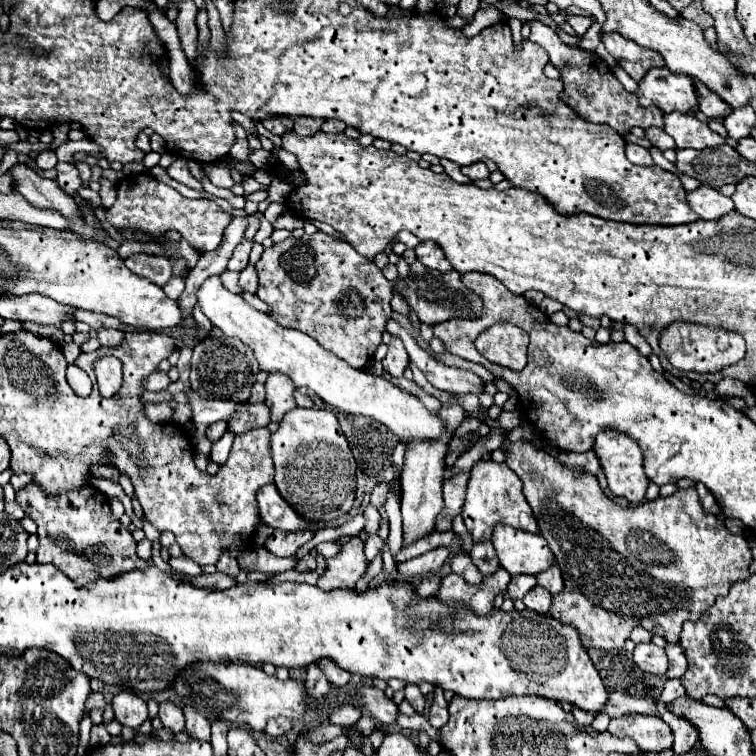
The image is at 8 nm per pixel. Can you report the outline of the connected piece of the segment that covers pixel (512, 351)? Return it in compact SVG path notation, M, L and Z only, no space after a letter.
M496 323L476 337L476 349L490 361L522 369L526 365L528 333L512 323Z

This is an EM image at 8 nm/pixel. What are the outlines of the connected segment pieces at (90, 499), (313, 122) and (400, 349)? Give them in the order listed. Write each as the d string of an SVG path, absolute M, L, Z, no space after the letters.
M30 483L16 491L16 501L38 525L40 549L36 553L38 563L52 563L64 575L72 577L76 585L84 585L94 579L112 579L120 573L144 569L148 563L136 555L136 541L128 527L114 519L108 497L94 487L80 487L74 491L62 491L46 495L38 483Z
M300 117L300 119L294 121L294 133L302 135L302 137L314 135L316 131L320 131L322 123L324 123L324 121L320 121L320 119L310 119L310 117L304 117L304 119L302 119L302 117Z
M392 336L386 356L382 359L382 367L392 377L402 377L404 369L408 367L408 353L406 353L402 341L396 336Z

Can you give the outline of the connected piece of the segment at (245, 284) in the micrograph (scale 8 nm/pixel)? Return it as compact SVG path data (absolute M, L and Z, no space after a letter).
M248 265L240 272L239 286L246 292L256 294L258 289L258 276L253 265Z

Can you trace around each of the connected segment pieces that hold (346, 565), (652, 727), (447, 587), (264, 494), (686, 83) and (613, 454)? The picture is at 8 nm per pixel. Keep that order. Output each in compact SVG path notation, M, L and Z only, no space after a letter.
M356 535L352 537L336 557L326 559L326 569L318 577L316 585L322 591L332 589L352 589L356 581L366 573L366 557L364 557L364 543Z
M624 715L610 721L608 731L614 737L634 739L644 753L660 753L672 747L670 727L654 715Z
M498 567L496 573L486 575L478 585L470 585L468 581L464 581L464 577L450 573L442 579L436 597L440 597L440 601L444 601L446 605L462 603L462 606L468 607L472 612L486 615L488 611L492 611L494 597L498 593L506 593L508 581L510 573L502 567Z
M270 483L258 489L256 493L258 499L258 511L262 521L272 527L272 529L280 529L280 531L302 531L308 527L314 527L314 523L304 521L278 493L278 489Z
M666 67L650 69L638 83L636 95L640 105L656 105L664 113L690 113L692 107L698 105L692 79L688 75L672 73Z
M604 431L596 437L596 445L594 445L596 455L600 457L600 465L606 473L608 479L608 487L614 495L628 499L630 503L640 503L646 495L648 489L648 477L644 473L644 455L642 449L636 445L636 441L632 437L626 437L624 433L618 431Z

